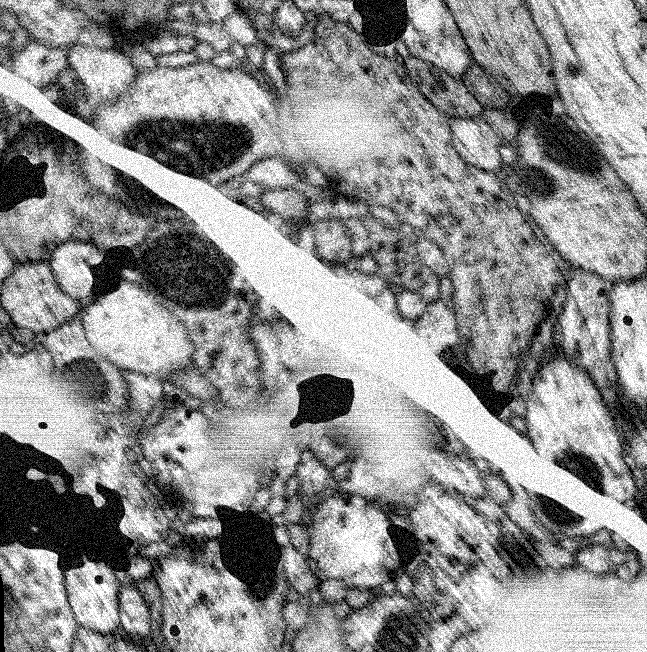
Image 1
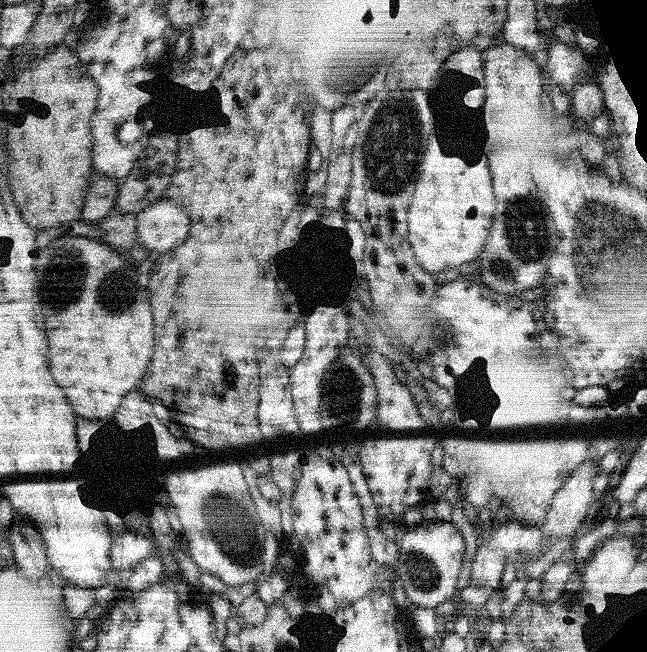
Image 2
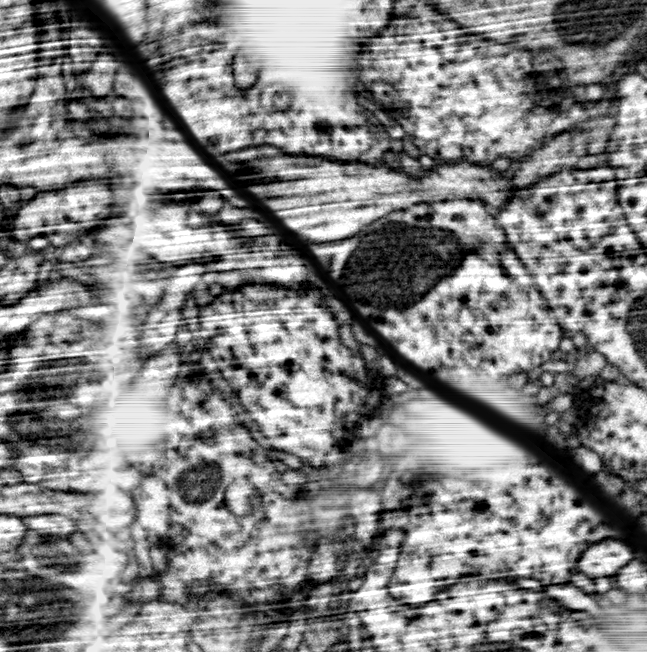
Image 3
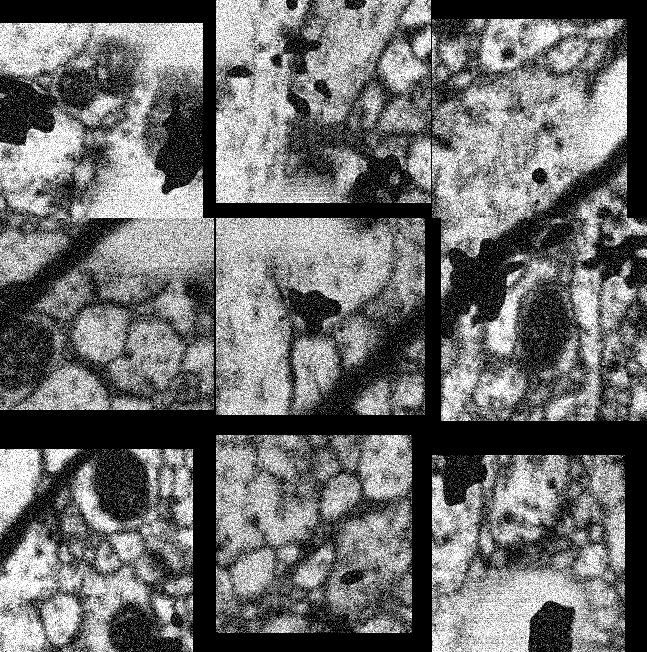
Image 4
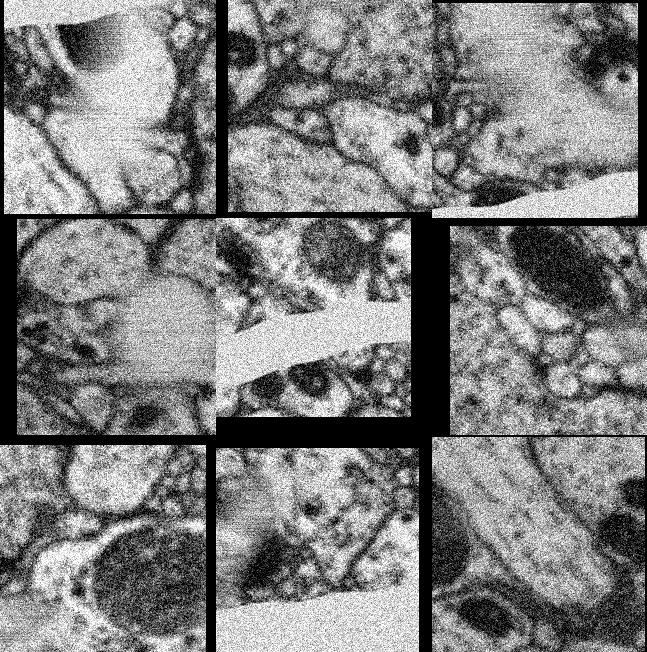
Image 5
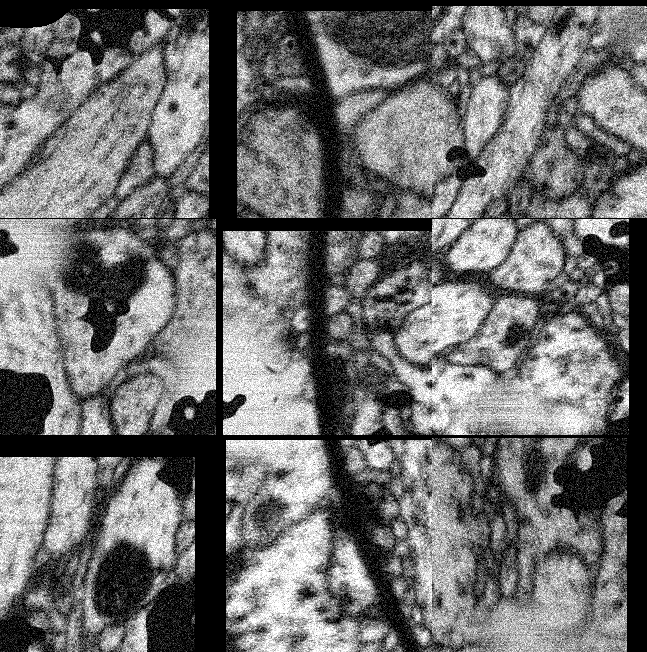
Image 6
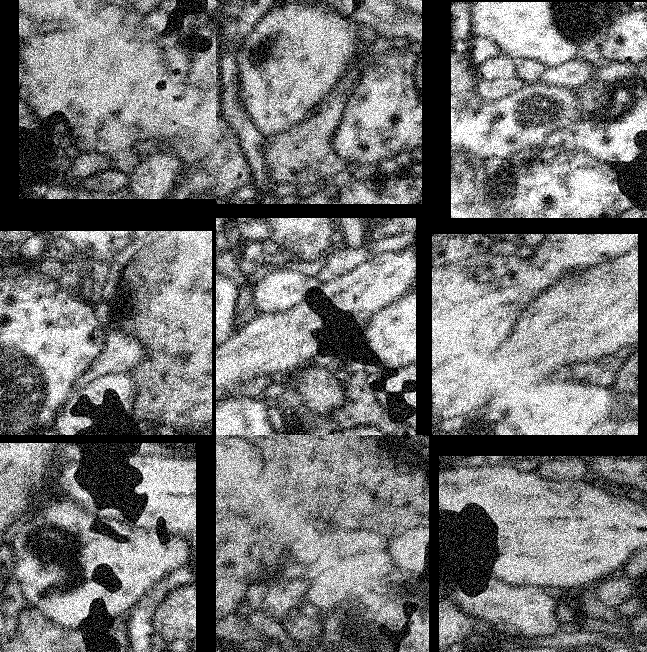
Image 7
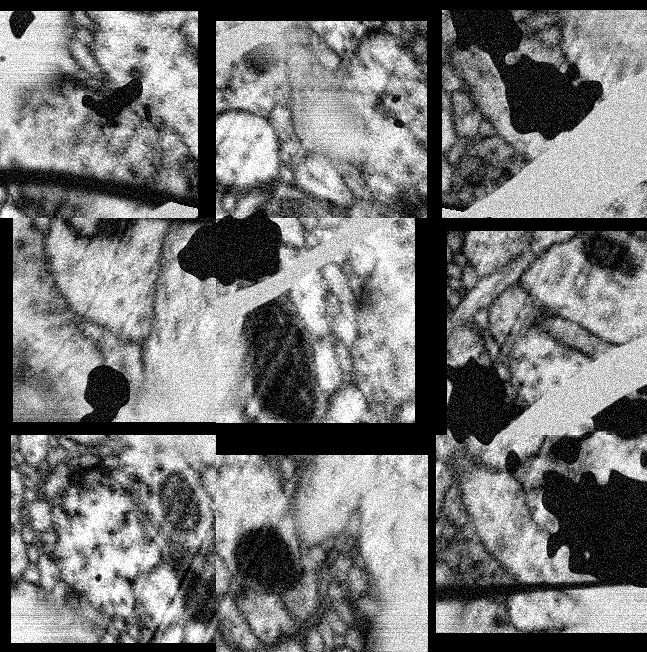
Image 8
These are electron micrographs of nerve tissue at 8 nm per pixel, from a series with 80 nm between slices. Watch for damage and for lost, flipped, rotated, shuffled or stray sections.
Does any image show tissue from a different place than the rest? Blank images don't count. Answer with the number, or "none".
3

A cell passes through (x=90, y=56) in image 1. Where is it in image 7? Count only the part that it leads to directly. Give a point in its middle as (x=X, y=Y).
(x=281, y=290)

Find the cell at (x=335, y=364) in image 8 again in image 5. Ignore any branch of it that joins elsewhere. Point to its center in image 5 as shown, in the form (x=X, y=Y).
(x=547, y=316)

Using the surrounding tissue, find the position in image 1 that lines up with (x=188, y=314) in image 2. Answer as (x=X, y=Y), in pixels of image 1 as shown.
(x=502, y=232)

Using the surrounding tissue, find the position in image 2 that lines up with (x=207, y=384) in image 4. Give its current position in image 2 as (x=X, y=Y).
(x=570, y=108)

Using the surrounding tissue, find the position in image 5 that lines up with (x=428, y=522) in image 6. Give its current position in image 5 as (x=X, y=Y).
(x=305, y=511)

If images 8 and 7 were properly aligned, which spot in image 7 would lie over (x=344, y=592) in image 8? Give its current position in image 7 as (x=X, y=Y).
(x=621, y=610)

